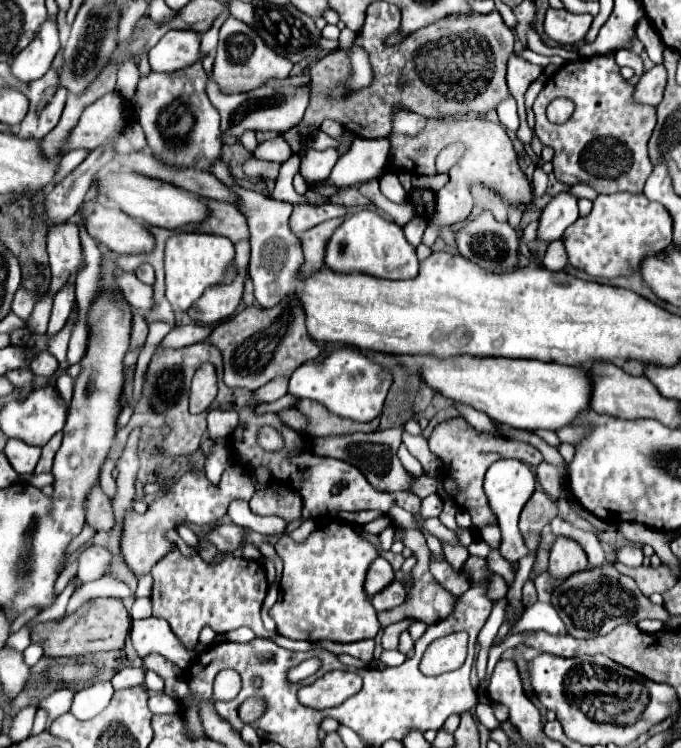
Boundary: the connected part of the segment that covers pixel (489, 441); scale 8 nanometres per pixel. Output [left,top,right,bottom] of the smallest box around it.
[429,416,543,532]

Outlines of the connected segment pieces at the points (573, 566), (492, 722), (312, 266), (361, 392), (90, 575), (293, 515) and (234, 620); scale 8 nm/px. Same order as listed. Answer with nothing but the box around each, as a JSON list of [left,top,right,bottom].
[[549,536,589,578],[475,704,499,730],[299,218,343,278],[289,346,393,422],[77,544,111,582],[249,488,301,522],[151,550,273,650]]

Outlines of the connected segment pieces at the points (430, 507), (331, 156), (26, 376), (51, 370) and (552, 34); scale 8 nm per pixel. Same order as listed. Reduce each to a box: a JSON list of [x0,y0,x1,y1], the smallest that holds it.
[[415,494,443,522],[301,148,339,188],[7,368,33,398],[31,352,57,376],[543,8,593,44]]

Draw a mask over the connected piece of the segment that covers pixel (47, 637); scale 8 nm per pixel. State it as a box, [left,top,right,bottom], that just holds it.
[31,598,129,656]

